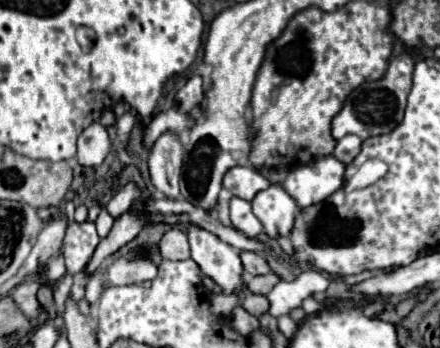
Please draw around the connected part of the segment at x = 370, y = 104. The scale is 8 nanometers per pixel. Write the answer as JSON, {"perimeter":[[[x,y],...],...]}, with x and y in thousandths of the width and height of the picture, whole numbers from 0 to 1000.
{"perimeter":[[[911,155],[898,161],[884,178],[884,195],[875,218],[857,236],[825,241],[820,253],[802,259],[793,282],[784,287],[780,316],[757,339],[757,397],[770,402],[789,385],[811,385],[816,397],[843,397],[843,391],[866,391],[889,374],[898,374],[920,328],[925,305],[925,270],[934,259],[934,218],[939,218],[939,190],[943,190],[943,161],[939,155]]]}

